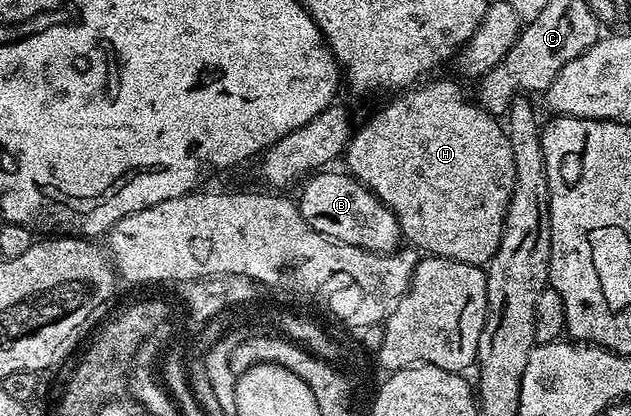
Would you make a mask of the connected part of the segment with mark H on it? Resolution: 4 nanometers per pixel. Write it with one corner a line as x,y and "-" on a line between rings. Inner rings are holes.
427,81
420,89
411,89
400,97
392,99
388,105
383,105
363,126
356,128
351,134
351,141
345,150
346,172
355,177
366,189
377,197
393,213
399,224
399,232
407,237
416,250
436,257
457,259
461,263
469,263
480,267
486,266
493,259
497,247
501,243
503,224
507,218
507,208
515,186
515,167
513,165
513,150
509,147
507,130
490,113
484,111
474,100
467,101
463,89
455,81

